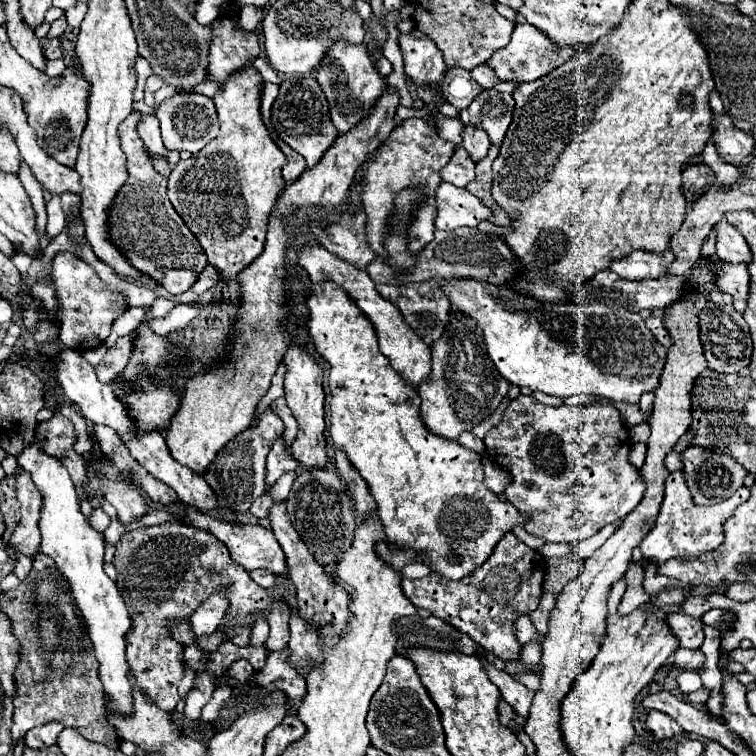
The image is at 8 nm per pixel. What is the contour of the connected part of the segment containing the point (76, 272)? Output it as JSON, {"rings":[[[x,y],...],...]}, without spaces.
{"rings":[[[57,253],[53,257],[53,279],[59,299],[61,343],[69,349],[99,347],[109,337],[113,321],[127,309],[125,297],[121,293],[109,291],[107,285],[95,273],[95,269],[89,263],[75,257],[73,253]]]}

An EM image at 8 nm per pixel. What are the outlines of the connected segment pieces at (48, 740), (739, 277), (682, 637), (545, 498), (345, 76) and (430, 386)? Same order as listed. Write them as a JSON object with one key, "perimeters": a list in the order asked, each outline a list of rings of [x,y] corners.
{"perimeters":[[[[45,723],[41,727],[35,727],[31,731],[27,731],[25,735],[25,745],[33,747],[33,749],[43,749],[43,747],[51,747],[57,743],[57,735],[63,731],[63,723]]],[[[715,261],[713,279],[715,279],[715,285],[723,293],[729,293],[733,299],[747,299],[747,291],[749,291],[747,267],[725,263],[725,261]]],[[[669,615],[669,625],[673,633],[679,637],[681,647],[699,649],[703,645],[703,621],[689,615]]],[[[519,395],[505,407],[501,423],[495,425],[483,441],[489,457],[497,459],[497,463],[511,475],[511,483],[505,489],[507,501],[531,517],[525,531],[545,539],[547,543],[575,545],[593,537],[601,527],[617,519],[625,519],[625,515],[639,505],[647,489],[641,473],[629,461],[629,431],[625,429],[619,411],[611,405],[589,403],[581,407],[549,407],[537,403],[531,395]]],[[[335,41],[317,71],[317,83],[321,85],[327,101],[329,101],[329,113],[333,125],[339,129],[339,133],[347,133],[355,129],[367,115],[371,113],[377,99],[387,89],[385,77],[375,69],[373,59],[369,55],[369,49],[365,43],[349,43],[349,41]]],[[[451,307],[443,335],[431,345],[431,373],[419,383],[417,391],[425,425],[441,437],[457,439],[465,429],[471,431],[481,423],[481,417],[485,419],[499,407],[501,399],[509,391],[509,383],[491,363],[479,325],[459,309]]]]}

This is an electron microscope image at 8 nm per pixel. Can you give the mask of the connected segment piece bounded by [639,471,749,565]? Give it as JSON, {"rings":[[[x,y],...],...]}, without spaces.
{"rings":[[[683,471],[671,473],[665,481],[665,499],[661,503],[657,523],[639,545],[643,557],[647,557],[655,565],[659,565],[671,557],[699,557],[707,551],[713,551],[715,547],[719,547],[723,543],[723,523],[727,521],[727,515],[731,515],[733,509],[743,503],[743,499],[749,499],[747,487],[741,487],[731,499],[727,499],[723,503],[717,503],[711,507],[699,507],[693,503],[693,497],[691,491],[687,489]]]}

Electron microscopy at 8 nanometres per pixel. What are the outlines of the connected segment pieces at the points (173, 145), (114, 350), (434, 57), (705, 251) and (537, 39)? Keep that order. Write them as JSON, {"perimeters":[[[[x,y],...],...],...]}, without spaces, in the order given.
{"perimeters":[[[[179,93],[175,97],[163,99],[163,103],[157,107],[157,119],[161,123],[161,135],[163,143],[169,151],[189,151],[197,153],[201,151],[209,141],[217,137],[217,111],[213,105],[213,99],[195,95],[195,93]]],[[[129,333],[121,339],[117,339],[117,343],[107,349],[103,361],[95,367],[97,379],[101,383],[111,383],[111,379],[127,367],[129,357],[131,357],[131,349],[133,349],[133,341],[135,341],[135,335]]],[[[411,33],[399,35],[399,47],[405,61],[405,73],[415,81],[417,95],[423,99],[427,107],[433,107],[433,113],[437,113],[437,103],[441,101],[437,93],[431,91],[427,85],[441,83],[445,77],[445,63],[441,51],[435,47],[431,39],[413,37]]],[[[713,226],[710,231],[710,235],[707,239],[707,242],[704,242],[703,247],[701,249],[700,259],[710,258],[716,253],[715,251],[716,237],[717,237],[717,231],[715,229],[715,226]]],[[[523,23],[523,25],[515,25],[515,31],[511,35],[511,43],[507,47],[495,51],[487,63],[491,63],[495,67],[495,73],[499,75],[501,81],[527,83],[527,81],[535,81],[535,79],[551,73],[553,69],[557,69],[559,65],[569,61],[573,55],[575,55],[575,49],[559,47],[543,31],[535,29],[529,23]]]]}

